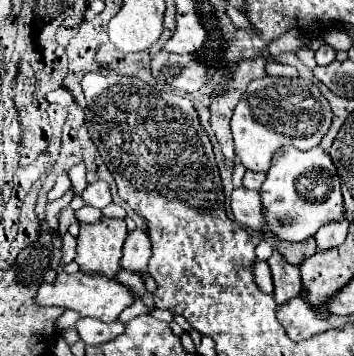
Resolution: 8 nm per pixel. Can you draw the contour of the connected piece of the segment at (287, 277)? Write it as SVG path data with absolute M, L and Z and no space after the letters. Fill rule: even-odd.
M275 251L267 263L269 263L271 273L273 273L273 285L275 285L273 297L275 297L277 305L283 305L283 303L287 303L289 299L299 297L301 291L303 291L299 267L289 265L289 263L279 255L279 251Z

